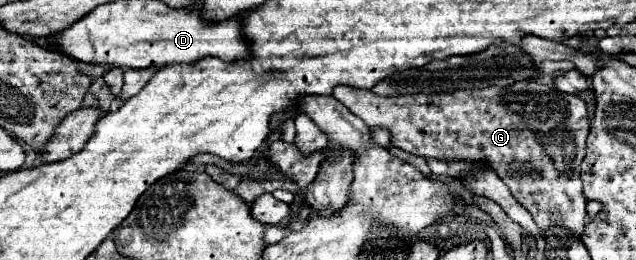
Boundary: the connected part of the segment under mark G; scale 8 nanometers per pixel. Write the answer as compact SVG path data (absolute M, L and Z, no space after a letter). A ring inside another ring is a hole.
M527 80L527 90L523 90L523 82L519 84L513 84L511 88L473 88L473 90L453 90L453 92L439 92L439 94L411 94L411 96L397 96L397 98L385 98L385 96L377 96L375 92L371 90L357 90L357 88L349 88L349 86L337 86L333 96L343 104L347 106L355 116L359 116L367 126L385 126L391 130L393 138L391 138L391 144L405 150L405 152L411 152L415 156L423 156L423 158L437 158L437 160L467 160L467 162L481 162L481 160L487 160L487 164L491 166L491 170L495 170L495 174L504 180L513 198L525 208L531 212L535 224L543 230L547 231L555 222L563 224L565 228L581 234L585 230L585 216L587 216L587 198L583 196L581 192L581 180L579 180L579 168L581 168L581 162L583 162L583 156L585 156L585 140L587 140L587 134L589 134L589 114L587 114L587 106L585 102L579 98L579 96L571 96L571 94L563 94L551 86L533 86L533 84L541 84L541 82L535 82L535 80ZM519 164L531 164L531 168L535 168L535 172L539 172L543 176L543 180L531 180L525 178L525 176L519 176L524 179L514 179L517 176L507 176L507 166L509 168L519 168Z

